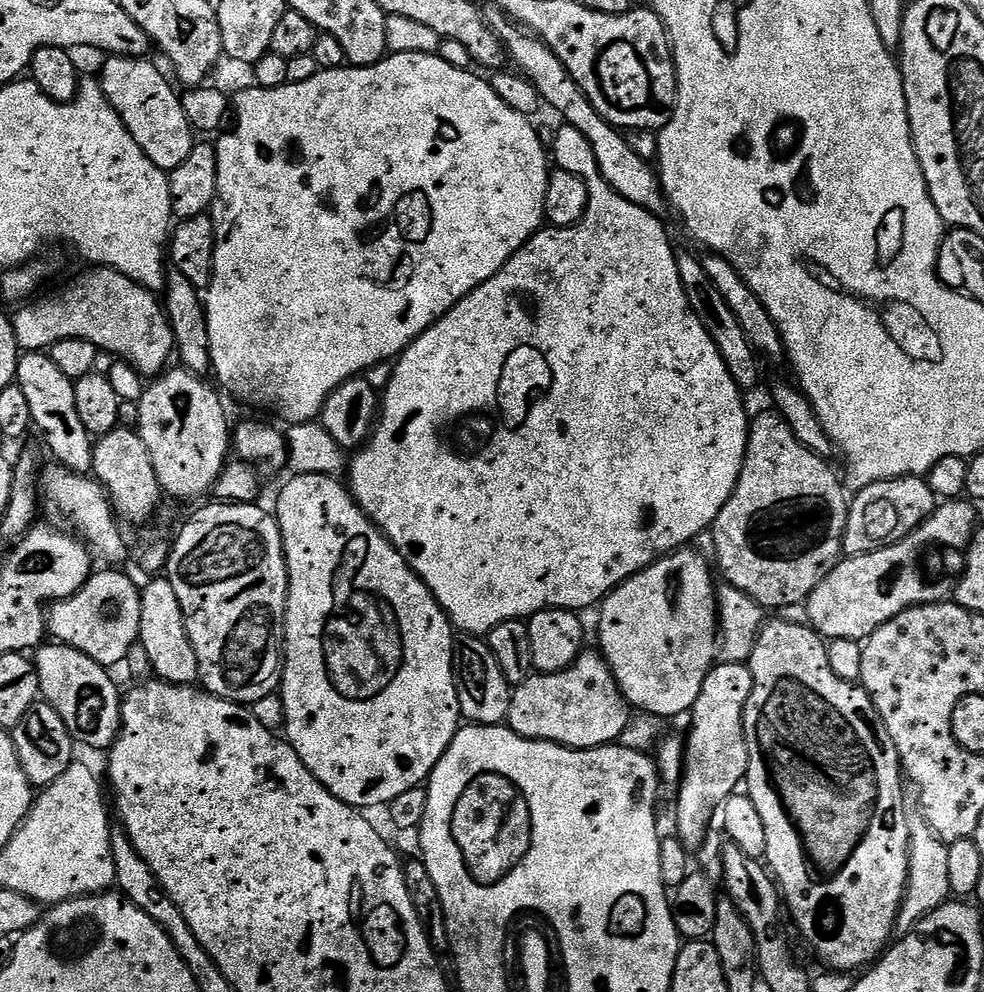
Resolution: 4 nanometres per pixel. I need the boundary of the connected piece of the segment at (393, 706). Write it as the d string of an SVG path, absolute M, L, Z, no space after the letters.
M306 474L305 476L293 475L292 481L285 486L280 492L280 497L276 500L276 508L274 507L274 515L280 533L282 534L282 542L284 543L284 553L286 554L286 566L288 567L288 609L286 610L286 618L284 619L284 646L282 649L282 683L278 689L279 695L284 697L284 705L286 706L286 722L283 731L286 733L286 739L292 745L292 749L300 753L300 757L307 763L308 768L314 774L314 778L318 778L318 782L331 790L338 799L346 802L352 808L357 810L369 810L368 808L380 808L392 803L394 798L398 798L398 794L406 794L406 790L414 790L421 787L427 781L430 775L430 769L438 766L438 762L442 758L442 754L446 754L446 750L450 746L450 742L454 738L454 734L462 726L462 717L460 714L460 699L458 698L458 690L456 689L456 650L454 647L454 629L448 615L440 609L440 603L432 596L432 591L425 586L420 580L420 575L406 562L406 558L402 558L402 554L392 543L385 538L383 532L373 524L372 519L367 516L359 504L357 504L351 491L343 483L339 484L336 476L323 476L322 474Z

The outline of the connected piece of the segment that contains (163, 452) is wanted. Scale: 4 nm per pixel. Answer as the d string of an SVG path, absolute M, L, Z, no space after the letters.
M183 366L174 368L149 383L152 385L140 400L138 431L142 442L146 442L146 450L150 450L150 462L154 462L154 474L158 474L161 493L168 495L169 492L176 500L196 500L215 489L218 478L229 463L230 424L228 428L228 416L220 401L221 393L215 387L212 389L203 375L196 375Z

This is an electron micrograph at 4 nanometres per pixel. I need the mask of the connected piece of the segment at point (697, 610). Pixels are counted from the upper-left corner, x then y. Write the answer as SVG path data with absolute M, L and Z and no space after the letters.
M685 546L675 552L669 552L661 560L656 560L650 567L644 568L638 574L634 574L629 580L621 582L613 592L609 592L599 605L600 611L600 645L599 651L607 660L614 678L618 682L620 692L633 709L640 712L649 712L651 716L680 716L691 713L692 708L698 702L698 694L702 694L702 682L706 682L706 674L712 665L718 660L718 584L712 581L714 568L700 552L691 552L691 547Z

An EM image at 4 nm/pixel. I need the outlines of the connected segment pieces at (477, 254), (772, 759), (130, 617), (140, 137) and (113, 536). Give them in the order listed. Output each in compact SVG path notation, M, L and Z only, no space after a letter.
M394 52L385 56L383 60L379 60L377 64L371 64L365 68L355 66L325 68L306 82L289 82L277 88L251 86L252 88L244 88L237 96L234 96L236 125L233 126L232 132L225 131L219 137L221 140L215 141L214 144L218 158L218 190L216 191L216 201L213 202L210 209L210 215L216 227L216 249L214 250L214 274L210 286L206 290L206 295L203 297L204 312L208 317L209 326L211 371L220 379L219 387L225 393L228 391L230 395L237 396L240 400L253 396L258 403L269 404L278 415L288 419L289 425L315 421L324 409L324 403L328 401L334 390L338 390L338 386L342 386L348 380L357 379L376 364L395 361L400 353L405 352L424 331L437 324L455 304L462 302L462 298L469 296L475 288L482 286L482 282L494 278L494 274L502 271L508 259L535 232L540 231L545 223L548 207L549 149L546 147L545 141L544 144L540 141L540 136L536 133L535 126L532 125L535 123L529 117L518 114L518 110L512 110L510 106L506 106L506 102L502 102L502 98L498 98L498 94L494 94L491 83L487 79L483 80L482 77L475 76L474 73L475 71L466 68L450 66L450 62L446 62L438 54L431 56L430 54L398 54Z
M769 619L761 628L760 636L752 651L750 667L754 686L744 711L744 733L748 739L750 754L746 795L754 802L754 806L758 806L758 814L762 814L762 822L766 822L768 835L766 864L782 893L782 900L787 911L788 908L792 911L792 920L796 923L797 930L804 935L805 942L816 951L816 956L824 963L825 969L843 974L856 974L880 959L897 931L896 920L904 900L908 880L910 832L906 828L903 810L903 788L906 780L902 775L898 750L874 702L869 698L868 692L859 683L838 678L838 674L830 670L828 644L815 628L807 623L804 624L795 624L792 620Z
M93 571L86 583L68 599L53 601L46 612L46 628L59 643L82 650L107 668L118 667L141 630L141 589L124 572Z
M113 56L105 59L105 61L104 69L98 73L100 85L106 94L106 98L110 102L110 106L114 106L114 110L122 118L126 130L130 130L134 142L138 142L138 146L142 146L144 153L146 153L159 168L164 169L165 172L172 172L178 166L182 166L182 162L186 162L186 158L190 154L194 143L194 129L192 125L188 123L188 119L184 113L183 99L178 95L178 92L176 96L175 90L172 89L173 81L171 79L168 81L167 78L151 64L151 59L148 58Z
M59 466L51 467L45 467L42 472L43 503L45 505L48 503L58 515L65 516L73 524L71 527L75 535L83 538L97 557L118 559L124 552L124 540L120 537L120 528L116 525L118 517L103 484L88 474L71 472L69 468Z

